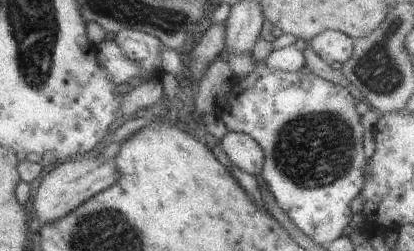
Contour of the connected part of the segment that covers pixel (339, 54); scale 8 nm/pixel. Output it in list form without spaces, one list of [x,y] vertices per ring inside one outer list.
[[[329,29],[314,36],[310,42],[310,47],[327,64],[333,64],[333,62],[344,63],[351,58],[354,41],[342,32]]]

